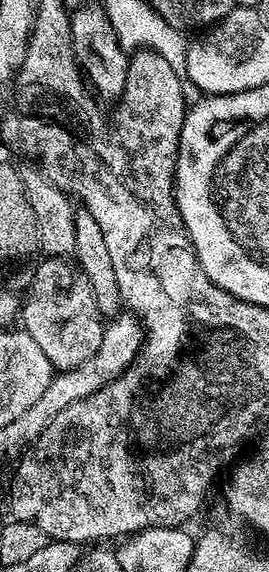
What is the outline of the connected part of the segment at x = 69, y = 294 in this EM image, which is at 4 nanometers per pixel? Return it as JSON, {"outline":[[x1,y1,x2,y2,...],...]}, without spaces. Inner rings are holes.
{"outline":[[50,256,41,261,32,276,28,297,23,297,18,320,24,323,21,324,23,331,28,332,34,342,38,342,42,354,50,358,53,369,65,372,86,362,86,358,98,350,105,321,94,302,86,274,71,259]]}

